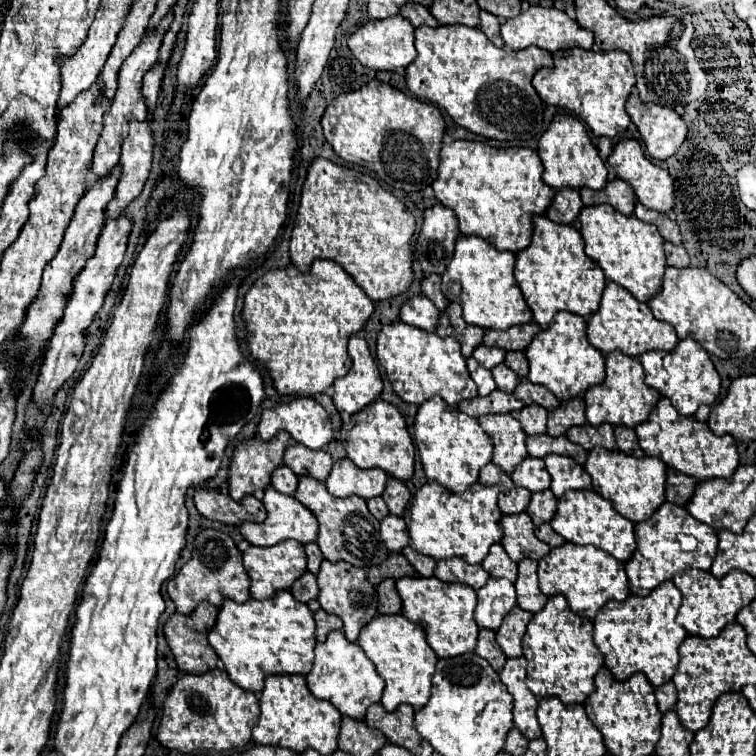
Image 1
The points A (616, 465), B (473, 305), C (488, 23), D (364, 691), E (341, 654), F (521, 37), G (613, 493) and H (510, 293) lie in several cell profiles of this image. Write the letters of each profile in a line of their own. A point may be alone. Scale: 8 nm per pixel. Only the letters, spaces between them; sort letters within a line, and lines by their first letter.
A G
B H
C
D E
F

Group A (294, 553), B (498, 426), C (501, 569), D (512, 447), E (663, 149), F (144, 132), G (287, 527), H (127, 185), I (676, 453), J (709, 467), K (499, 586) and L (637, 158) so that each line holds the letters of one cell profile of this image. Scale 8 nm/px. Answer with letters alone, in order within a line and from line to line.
A
B D
C
E
F H
G
I J
K
L

